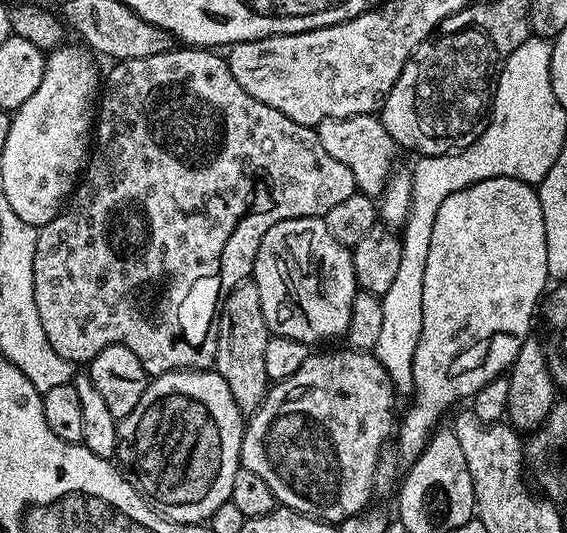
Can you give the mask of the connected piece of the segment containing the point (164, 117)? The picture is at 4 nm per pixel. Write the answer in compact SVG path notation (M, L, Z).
M172 47L159 55L147 55L143 59L131 59L130 61L117 61L114 64L114 69L109 73L109 78L106 81L104 78L103 88L99 93L99 108L95 113L95 140L91 145L85 172L80 178L79 184L74 188L65 208L61 210L61 213L55 219L51 219L51 223L40 226L37 234L37 250L35 251L33 274L35 275L35 307L39 307L39 323L43 323L43 331L47 331L47 343L51 343L51 347L55 347L55 351L59 355L63 355L63 359L67 359L70 363L78 363L77 361L82 361L82 363L91 362L99 351L103 351L103 347L122 345L131 351L135 351L135 353L141 353L139 363L143 363L146 373L150 375L176 373L179 369L212 370L214 368L213 360L215 359L215 343L217 342L217 332L219 331L219 319L221 318L221 303L233 288L240 285L242 281L252 274L253 261L257 258L261 236L271 227L275 227L275 223L280 221L295 219L296 217L324 218L325 213L331 211L331 207L343 203L343 199L347 199L347 195L351 195L357 189L357 184L351 175L351 171L347 171L347 167L343 167L343 163L339 163L339 159L327 155L327 150L323 147L323 143L319 143L319 135L316 128L295 123L295 119L283 115L283 111L275 111L275 107L267 107L267 103L259 103L259 99L247 95L247 91L243 91L243 87L239 87L239 83L235 83L235 75L231 75L231 67L228 60L222 54L220 57L217 53L220 52L214 51L209 47Z

